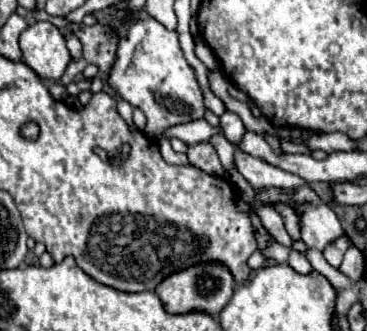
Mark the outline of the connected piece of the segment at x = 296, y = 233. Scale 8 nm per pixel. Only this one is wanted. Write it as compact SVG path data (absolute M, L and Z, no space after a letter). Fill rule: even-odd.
M271 204L271 206L281 214L289 236L293 240L299 240L301 238L301 230L299 230L299 216L297 216L297 212L291 206L287 206L287 204Z

